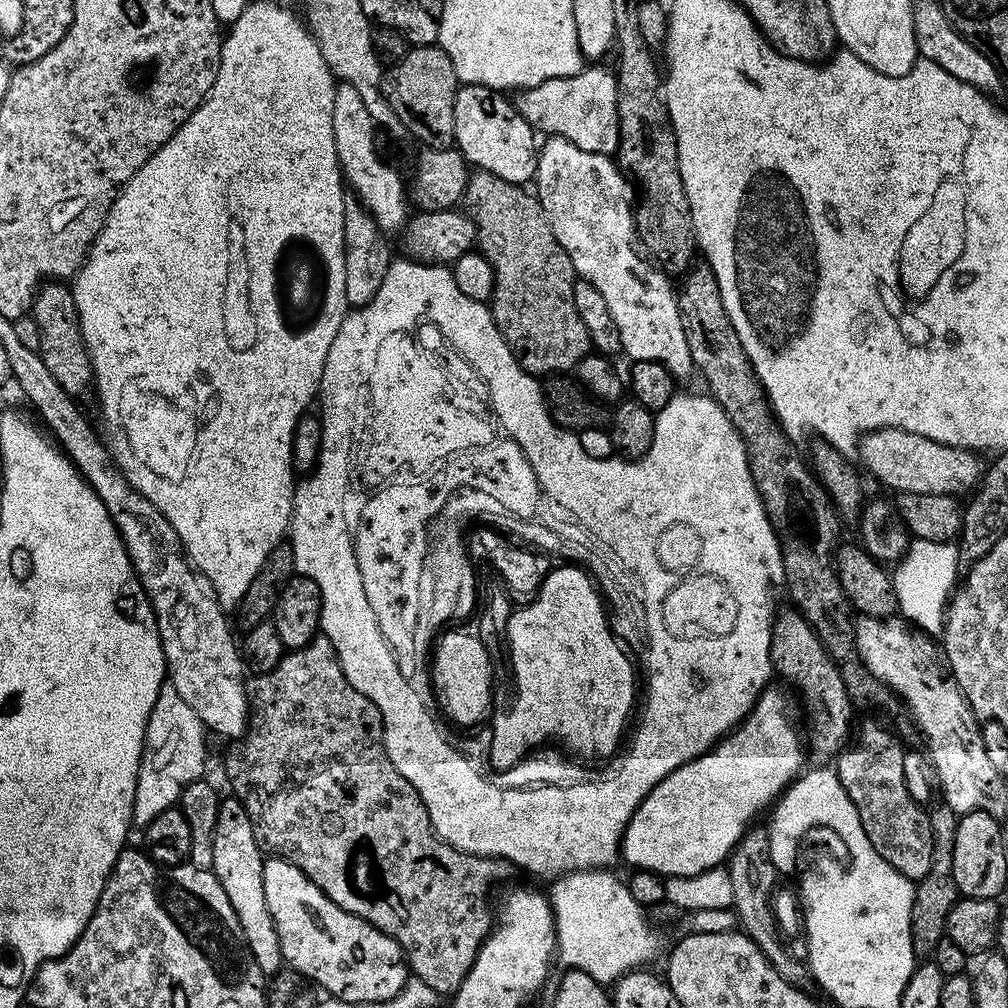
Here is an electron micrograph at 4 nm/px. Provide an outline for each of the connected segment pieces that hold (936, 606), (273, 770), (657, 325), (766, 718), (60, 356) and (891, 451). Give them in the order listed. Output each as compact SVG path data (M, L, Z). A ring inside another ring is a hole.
M914 538L909 541L907 551L895 568L892 572L892 584L895 587L899 615L909 625L917 624L922 631L939 637L944 631L948 601L958 584L956 571L961 571L962 568L959 547L953 541L938 543Z
M318 634L306 646L294 648L285 651L284 657L278 662L278 666L274 666L274 670L270 670L266 674L257 676L255 674L247 677L244 693L248 695L248 727L244 729L244 735L239 737L228 748L228 753L224 756L224 772L228 775L228 784L232 787L231 795L235 799L242 802L242 806L246 806L246 814L250 814L250 822L254 826L254 838L258 842L260 851L272 858L283 858L294 866L298 866L298 870L302 870L302 874L306 874L306 878L310 878L310 882L314 882L314 886L318 886L326 894L326 898L330 898L330 902L334 902L338 906L342 906L342 910L346 910L350 914L354 914L358 918L362 918L366 922L370 922L378 930L382 930L382 934L386 934L390 938L394 938L394 942L398 942L398 946L404 952L404 958L408 962L411 975L417 976L423 982L430 986L431 990L439 994L455 994L460 991L460 984L468 977L469 970L474 966L476 961L476 951L484 945L484 939L494 927L494 908L488 905L488 891L495 886L499 880L508 880L514 873L514 866L508 860L502 860L494 856L475 856L469 852L458 850L452 844L448 844L440 837L432 828L430 822L430 814L426 810L426 806L422 802L422 798L418 794L418 790L414 790L414 786L410 786L410 782L406 782L406 778L402 778L402 774L398 774L398 770L394 766L394 762L390 762L390 758L386 754L386 746L384 745L384 723L382 722L382 714L378 710L378 706L374 706L374 702L370 702L370 698L363 696L358 690L354 690L354 686L350 686L350 682L346 678L346 674L342 670L342 666L338 662L338 654L334 650L334 646L330 642L330 638L326 638L322 634Z
M548 136L545 141L545 143L544 141L541 143L536 159L536 174L534 177L534 185L536 184L538 188L538 190L536 189L536 197L543 206L544 213L547 214L548 224L551 226L551 232L554 234L555 240L566 250L577 275L583 280L590 281L602 294L602 298L605 299L611 317L614 318L615 325L618 326L621 349L628 351L631 361L653 360L658 362L673 378L693 375L694 369L690 358L690 346L686 346L684 327L682 326L680 311L677 308L677 295L673 291L672 293L667 292L670 286L665 277L667 275L654 265L652 258L648 254L648 248L641 242L640 235L637 233L633 206L634 190L627 175L619 169L619 165L607 153L582 150L561 136Z
M775 686L765 688L764 693L756 700L756 705L750 710L748 717L740 724L737 724L735 729L729 732L723 740L716 741L706 754L702 754L698 758L694 758L690 762L678 766L678 770L674 770L670 774L666 774L666 778L662 778L662 782L658 782L658 786L654 786L654 790L650 790L650 794L646 794L646 798L634 810L634 814L624 831L624 839L620 842L623 863L628 863L630 866L629 869L642 872L657 872L659 876L665 878L669 876L693 876L694 874L702 874L711 868L721 867L731 855L736 844L753 827L754 821L752 819L759 812L765 811L764 813L767 813L775 805L784 789L800 775L802 769L805 767L804 756L806 757L806 748L802 743L801 733L799 736L796 733L795 726L792 725L792 712L788 709L787 694L782 689L775 688Z
M41 283L36 294L36 299L32 301L32 311L30 313L38 322L38 334L40 335L39 354L42 362L46 362L46 370L50 370L50 374L54 374L54 378L62 386L62 390L73 398L81 398L80 396L93 391L94 377L92 375L92 360L88 356L88 345L85 344L84 335L80 329L80 315L76 309L74 294L67 283L48 283Z
M874 428L868 431L865 431L863 435L859 437L858 445L860 444L860 460L862 463L868 467L868 472L876 480L881 480L888 488L893 488L893 493L899 494L901 492L913 492L914 494L946 494L947 496L953 494L961 494L969 488L969 490L975 489L977 487L978 481L982 476L982 464L980 464L975 455L971 451L968 451L964 448L951 448L949 444L939 444L934 442L930 436L919 436L914 434L909 429L906 428Z

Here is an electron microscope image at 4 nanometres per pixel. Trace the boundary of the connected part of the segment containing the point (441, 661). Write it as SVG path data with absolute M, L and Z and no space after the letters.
M446 632L439 637L432 658L432 686L438 696L436 700L441 711L456 723L464 726L474 724L485 714L490 704L490 656L481 637L478 639L466 632Z

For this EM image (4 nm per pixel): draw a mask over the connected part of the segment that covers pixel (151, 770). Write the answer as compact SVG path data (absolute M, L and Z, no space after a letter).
M165 682L160 688L158 702L148 719L144 735L144 753L140 759L140 773L136 776L136 801L132 818L137 825L148 824L162 810L173 807L179 801L182 790L190 782L201 779L204 772L204 723L178 698L178 690Z

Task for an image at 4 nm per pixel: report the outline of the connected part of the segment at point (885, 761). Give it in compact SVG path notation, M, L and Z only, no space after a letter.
M864 720L861 724L859 721L854 739L835 757L834 771L838 782L842 782L842 790L846 790L850 802L854 802L858 810L870 846L874 846L874 850L878 850L883 860L890 862L898 874L915 882L930 870L934 834L930 830L925 805L916 802L906 788L902 774L905 745L891 727L876 720Z

